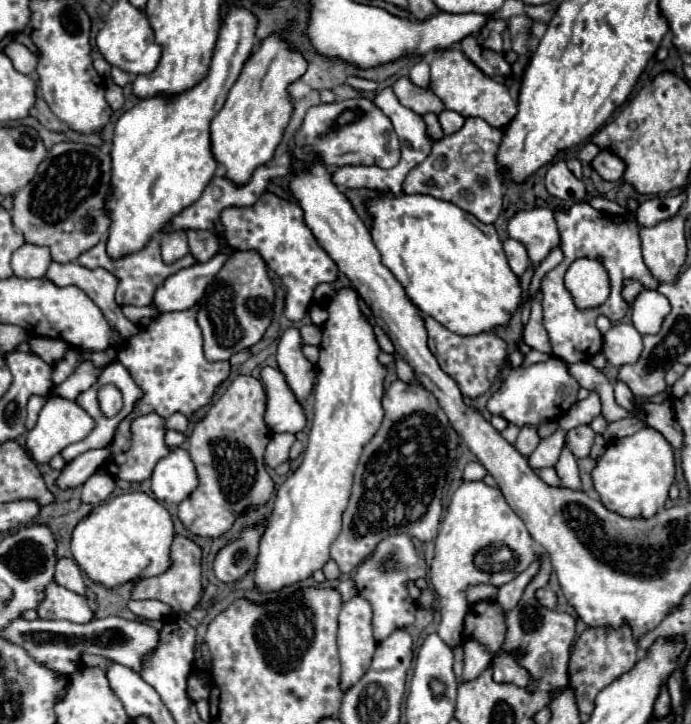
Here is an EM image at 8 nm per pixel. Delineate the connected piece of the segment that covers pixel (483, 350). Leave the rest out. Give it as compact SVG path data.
M424 316L426 332L428 332L428 346L434 352L440 368L450 374L450 378L458 384L460 392L464 398L478 398L486 394L496 380L506 356L508 356L508 346L506 342L496 336L494 332L482 332L474 336L460 336L444 328L440 322L436 322L432 316Z

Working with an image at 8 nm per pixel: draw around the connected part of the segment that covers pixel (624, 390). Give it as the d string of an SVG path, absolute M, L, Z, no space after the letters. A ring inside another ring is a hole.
M616 382L616 386L614 386L614 398L616 398L616 402L622 406L622 408L630 408L630 404L632 404L632 392L630 392L630 388L624 384L624 382Z

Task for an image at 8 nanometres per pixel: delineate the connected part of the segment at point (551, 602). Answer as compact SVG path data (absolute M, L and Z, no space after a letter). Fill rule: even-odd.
M540 588L540 592L536 592L536 596L538 596L540 604L550 608L550 610L554 610L556 604L558 604L558 598L556 598L556 594L550 588Z

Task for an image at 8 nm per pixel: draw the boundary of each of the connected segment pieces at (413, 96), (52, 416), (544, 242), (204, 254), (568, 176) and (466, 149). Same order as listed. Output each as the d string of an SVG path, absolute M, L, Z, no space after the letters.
M398 78L392 88L400 104L404 104L420 116L426 112L440 114L444 110L444 104L440 104L440 98L430 88L418 88L410 82L410 78Z
M50 398L46 402L46 406L42 408L36 426L26 436L26 450L34 462L48 464L52 460L52 456L60 454L66 446L86 438L92 432L92 428L94 428L92 418L76 402L64 400L64 398Z
M550 208L518 212L508 224L508 234L526 248L534 266L538 266L554 248L560 246L560 232Z
M188 230L188 244L190 254L196 258L196 262L208 262L218 252L218 238L212 232L204 230Z
M558 160L548 166L546 174L546 188L552 196L564 200L564 202L582 202L586 198L586 186L582 180L572 176L572 172L566 168L564 160Z
M466 118L464 126L434 142L430 156L410 170L402 190L406 194L430 194L438 200L452 202L470 212L484 224L492 224L502 210L504 176L498 172L496 152L502 140L502 130L492 128L480 118Z

